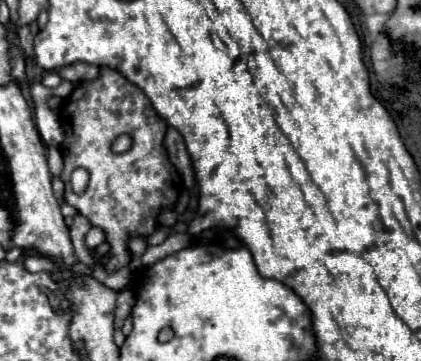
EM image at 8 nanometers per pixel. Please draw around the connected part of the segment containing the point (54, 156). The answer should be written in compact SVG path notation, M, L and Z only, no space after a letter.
M48 146L48 166L50 166L52 176L60 176L60 172L62 172L62 154L54 146Z

